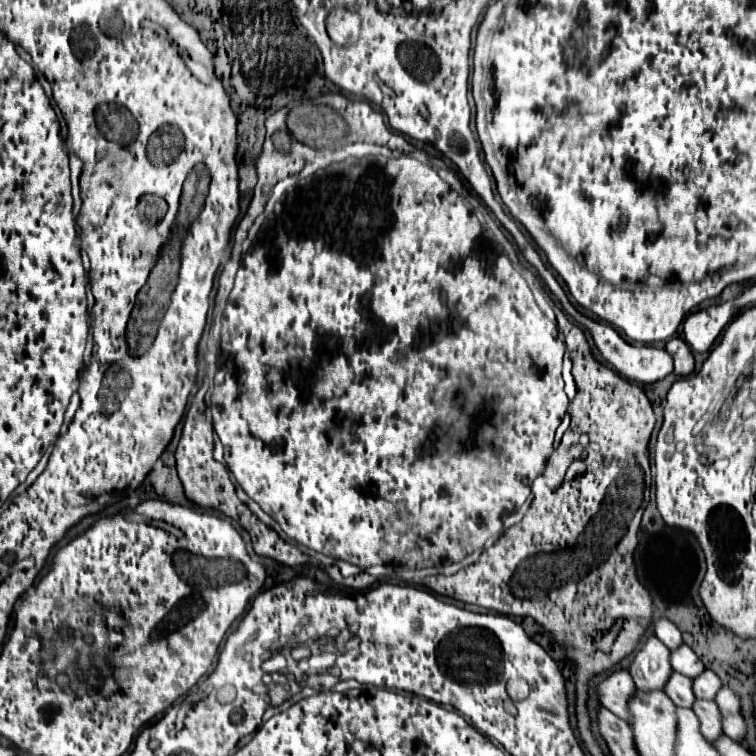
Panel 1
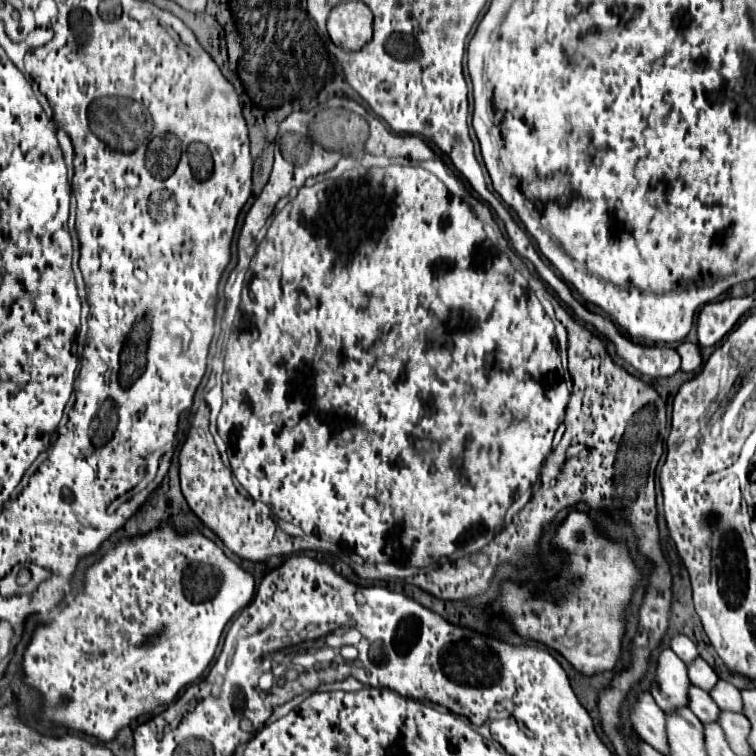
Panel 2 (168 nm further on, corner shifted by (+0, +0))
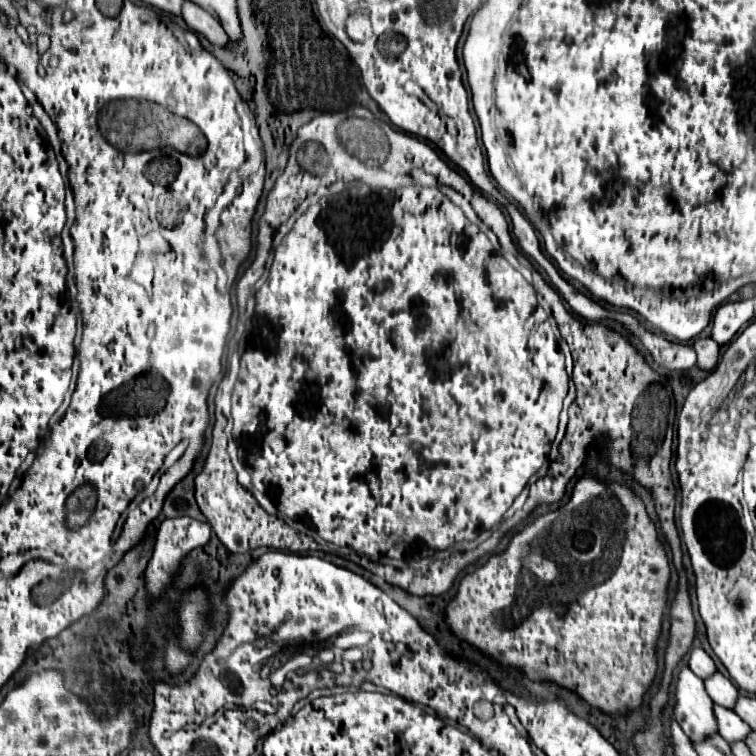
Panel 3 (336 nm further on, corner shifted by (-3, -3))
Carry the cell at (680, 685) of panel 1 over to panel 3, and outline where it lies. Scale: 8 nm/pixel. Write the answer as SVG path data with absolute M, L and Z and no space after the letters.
M714 706L716 718L718 718L718 732L728 742L744 742L750 734L750 726L740 720L740 716L728 708Z

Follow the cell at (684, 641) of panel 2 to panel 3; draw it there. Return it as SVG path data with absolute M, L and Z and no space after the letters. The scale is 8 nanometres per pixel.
M692 648L688 666L690 666L690 670L692 670L698 678L702 678L702 680L706 680L706 678L710 678L712 674L716 674L716 664L714 664L714 660L712 660L702 648Z

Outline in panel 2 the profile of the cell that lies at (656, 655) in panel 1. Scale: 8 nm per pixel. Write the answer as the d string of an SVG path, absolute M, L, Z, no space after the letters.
M667 647L657 657L657 669L651 681L651 695L663 711L685 707L685 693L689 687L685 663Z

